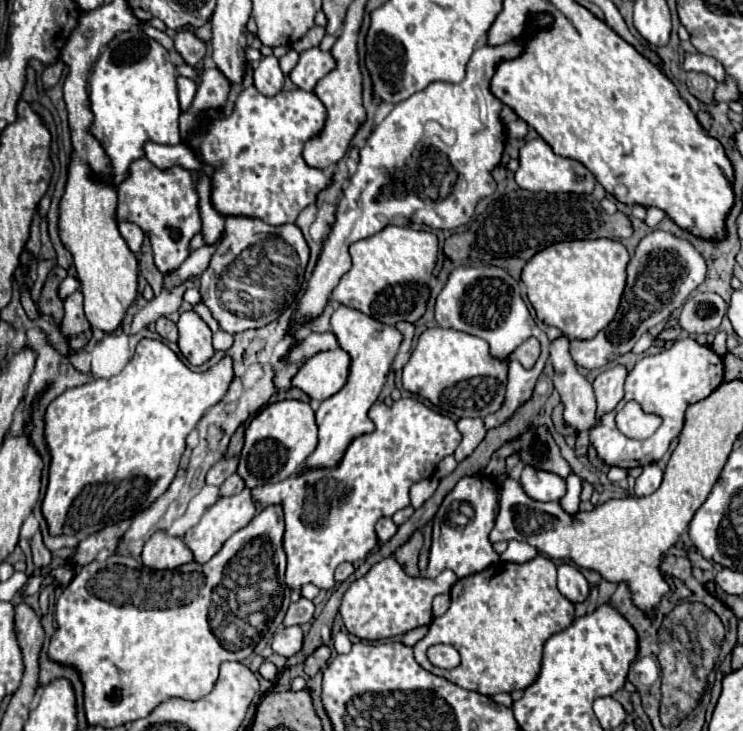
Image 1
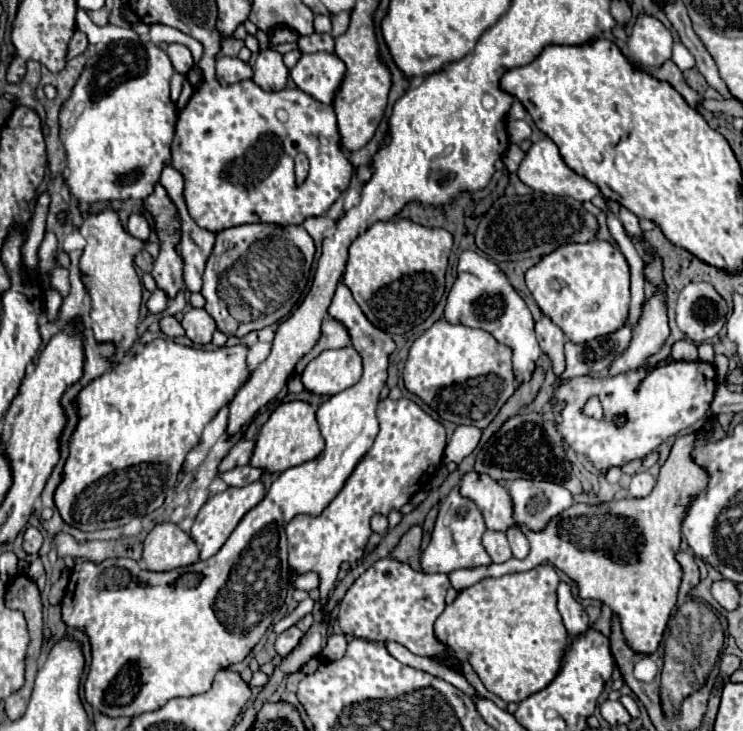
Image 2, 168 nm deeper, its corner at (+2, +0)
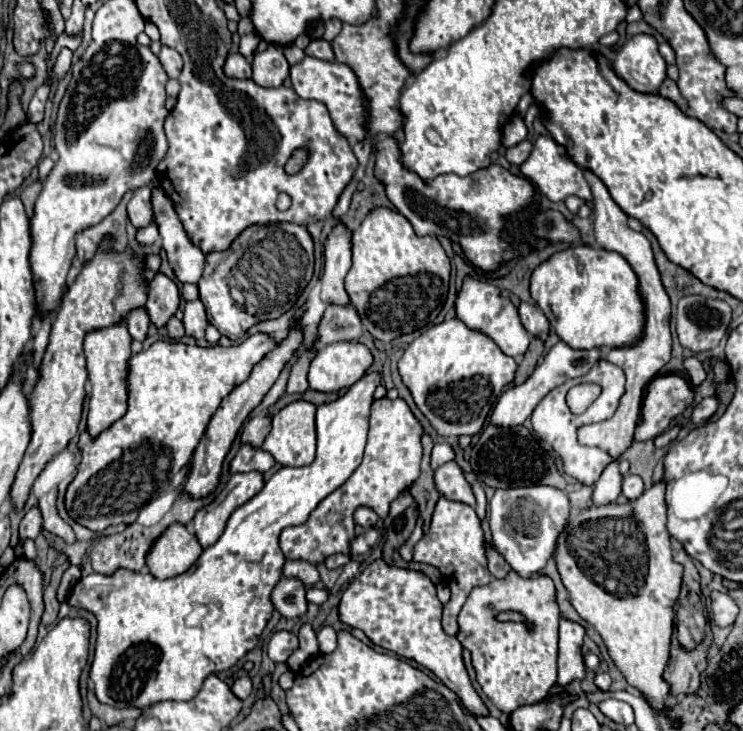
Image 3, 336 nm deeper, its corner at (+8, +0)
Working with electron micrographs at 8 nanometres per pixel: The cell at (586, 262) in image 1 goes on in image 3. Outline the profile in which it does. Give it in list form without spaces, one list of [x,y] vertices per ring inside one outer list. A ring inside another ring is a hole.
[[[576,245],[558,251],[532,271],[530,295],[536,301],[536,305],[542,309],[546,319],[550,321],[550,327],[572,349],[626,347],[632,345],[642,335],[644,305],[638,295],[638,279],[632,267],[628,265],[628,261],[618,253],[590,245]]]

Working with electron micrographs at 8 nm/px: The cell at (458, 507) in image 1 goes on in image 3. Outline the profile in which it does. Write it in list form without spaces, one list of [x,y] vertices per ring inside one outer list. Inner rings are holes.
[[[440,497],[432,515],[430,531],[414,545],[414,561],[418,563],[428,563],[440,569],[440,573],[446,577],[448,587],[452,591],[450,601],[444,605],[444,615],[442,615],[442,627],[448,635],[458,633],[458,623],[456,617],[468,597],[468,593],[478,587],[490,583],[492,575],[486,567],[486,555],[484,555],[484,531],[480,527],[480,521],[474,513],[474,509],[466,503],[450,501],[446,497]]]

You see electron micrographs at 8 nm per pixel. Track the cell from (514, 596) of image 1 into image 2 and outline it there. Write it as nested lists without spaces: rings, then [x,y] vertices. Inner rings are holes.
[[[538,565],[524,573],[488,577],[484,581],[478,581],[476,585],[460,591],[454,603],[446,605],[434,627],[436,637],[450,645],[452,655],[458,661],[470,661],[488,691],[498,695],[504,703],[520,703],[524,701],[524,697],[530,697],[532,693],[538,693],[540,689],[550,685],[564,659],[568,635],[556,609],[558,583],[560,579],[552,565]]]

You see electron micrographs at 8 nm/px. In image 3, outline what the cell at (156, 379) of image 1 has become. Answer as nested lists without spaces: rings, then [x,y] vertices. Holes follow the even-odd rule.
[[[256,333],[246,341],[230,347],[210,345],[196,347],[184,345],[176,341],[156,341],[150,349],[140,351],[128,359],[128,411],[124,417],[114,421],[108,429],[104,429],[98,437],[92,437],[84,431],[78,439],[78,449],[82,453],[82,461],[78,465],[78,473],[74,481],[68,485],[64,495],[64,507],[68,515],[88,527],[90,531],[104,531],[110,525],[134,523],[140,509],[148,505],[154,497],[158,497],[164,489],[170,487],[172,477],[180,467],[184,467],[202,439],[210,417],[216,413],[220,401],[230,395],[234,387],[244,383],[250,377],[250,371],[260,359],[274,349],[274,341]]]

